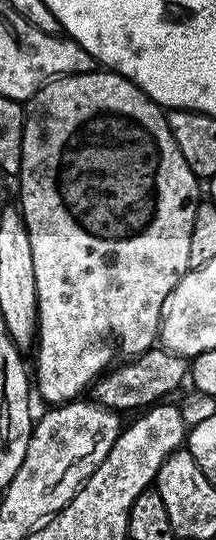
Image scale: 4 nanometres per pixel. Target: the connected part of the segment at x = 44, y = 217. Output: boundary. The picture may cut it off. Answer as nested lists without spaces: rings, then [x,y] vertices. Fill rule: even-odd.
[[[95,71],[77,73],[71,77],[55,77],[30,98],[25,111],[22,169],[17,175],[16,184],[18,193],[22,196],[20,212],[32,239],[32,267],[36,267],[38,335],[36,352],[33,354],[34,365],[32,361],[32,381],[36,386],[37,396],[39,393],[44,400],[50,401],[46,403],[56,406],[81,398],[85,394],[82,392],[85,389],[87,392],[95,379],[111,368],[119,358],[133,359],[144,351],[155,348],[159,340],[158,322],[162,320],[164,299],[168,299],[172,287],[176,287],[176,283],[180,283],[180,279],[190,269],[188,246],[192,243],[192,219],[196,219],[196,207],[200,204],[200,178],[191,171],[188,163],[184,163],[184,155],[180,155],[180,147],[176,147],[176,139],[172,139],[163,106],[157,105],[151,97],[147,97],[143,89],[119,73]]]

